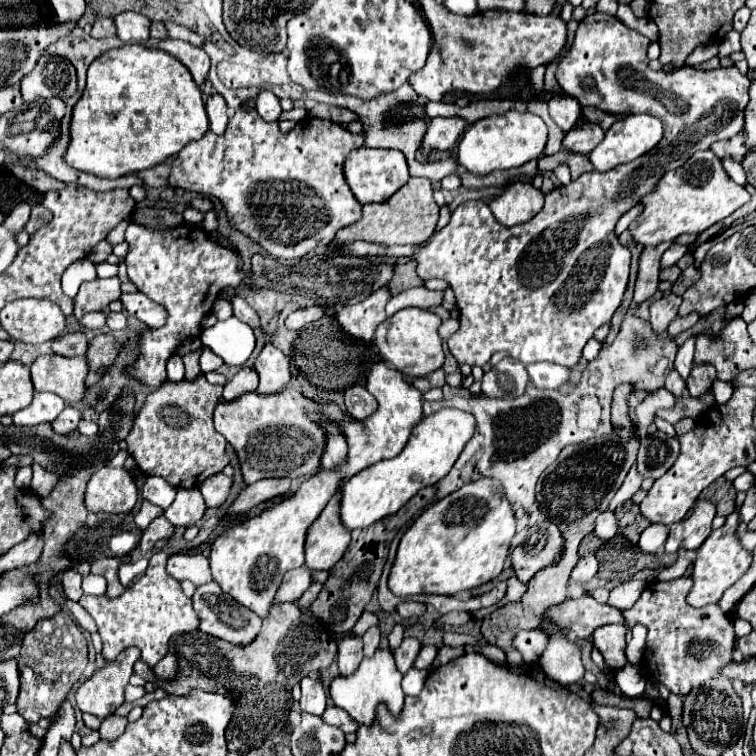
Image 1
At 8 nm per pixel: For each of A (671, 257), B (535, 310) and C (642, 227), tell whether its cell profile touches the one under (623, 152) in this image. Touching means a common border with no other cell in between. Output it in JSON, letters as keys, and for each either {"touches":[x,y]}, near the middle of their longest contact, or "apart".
{"A":"apart","B":{"touches":[648,150]},"C":"apart"}

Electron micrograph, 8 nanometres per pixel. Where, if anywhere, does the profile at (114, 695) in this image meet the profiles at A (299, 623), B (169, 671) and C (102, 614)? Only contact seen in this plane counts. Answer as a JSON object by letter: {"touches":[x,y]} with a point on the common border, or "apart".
{"A":{"touches":[134,664]},"B":"apart","C":{"touches":[126,648]}}

